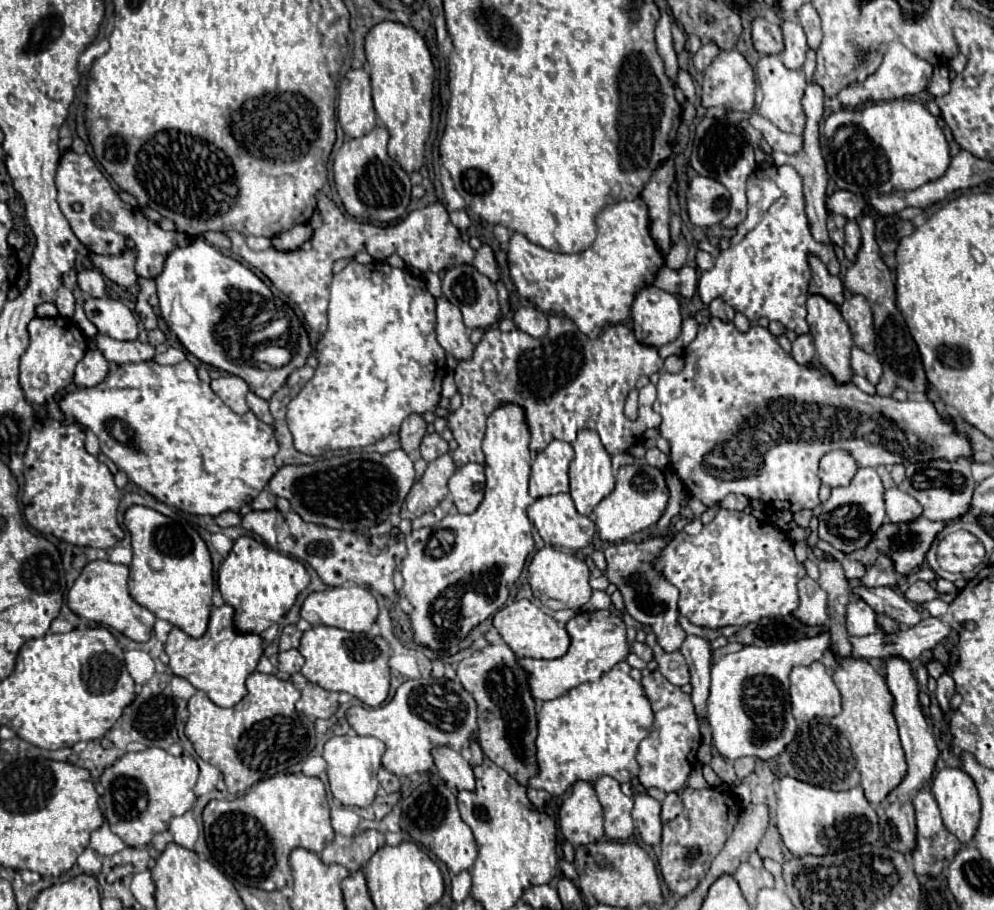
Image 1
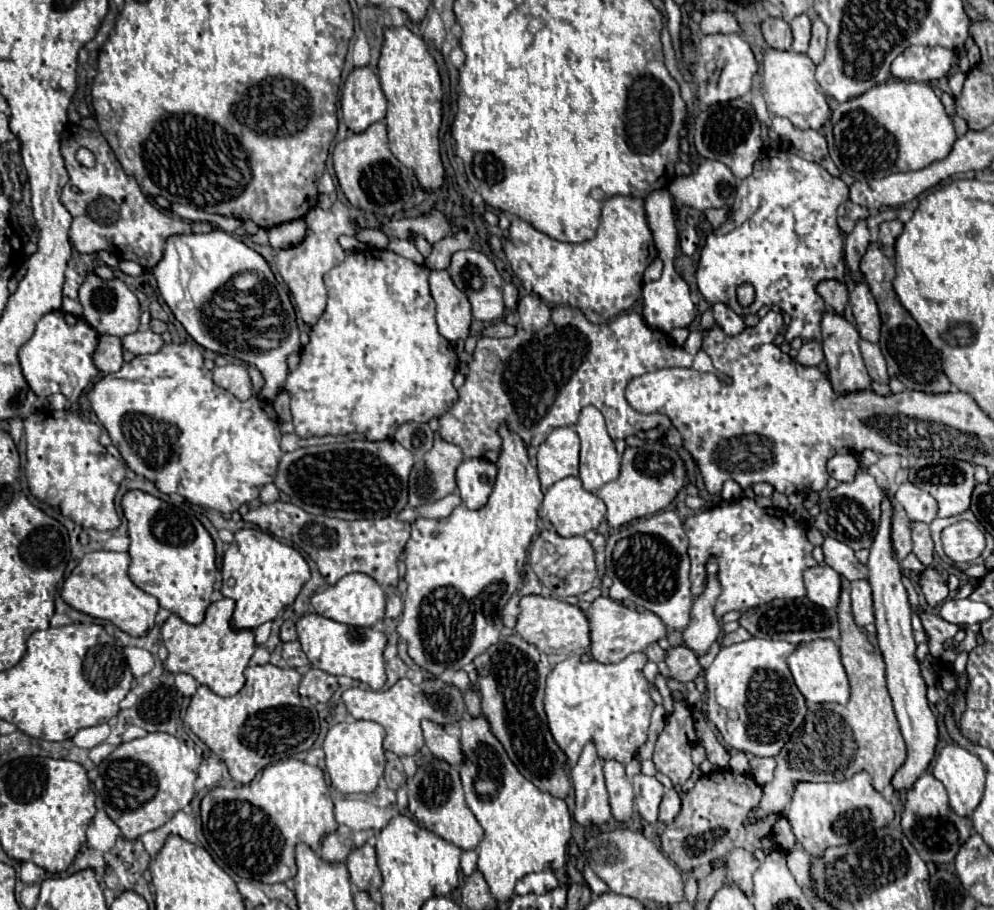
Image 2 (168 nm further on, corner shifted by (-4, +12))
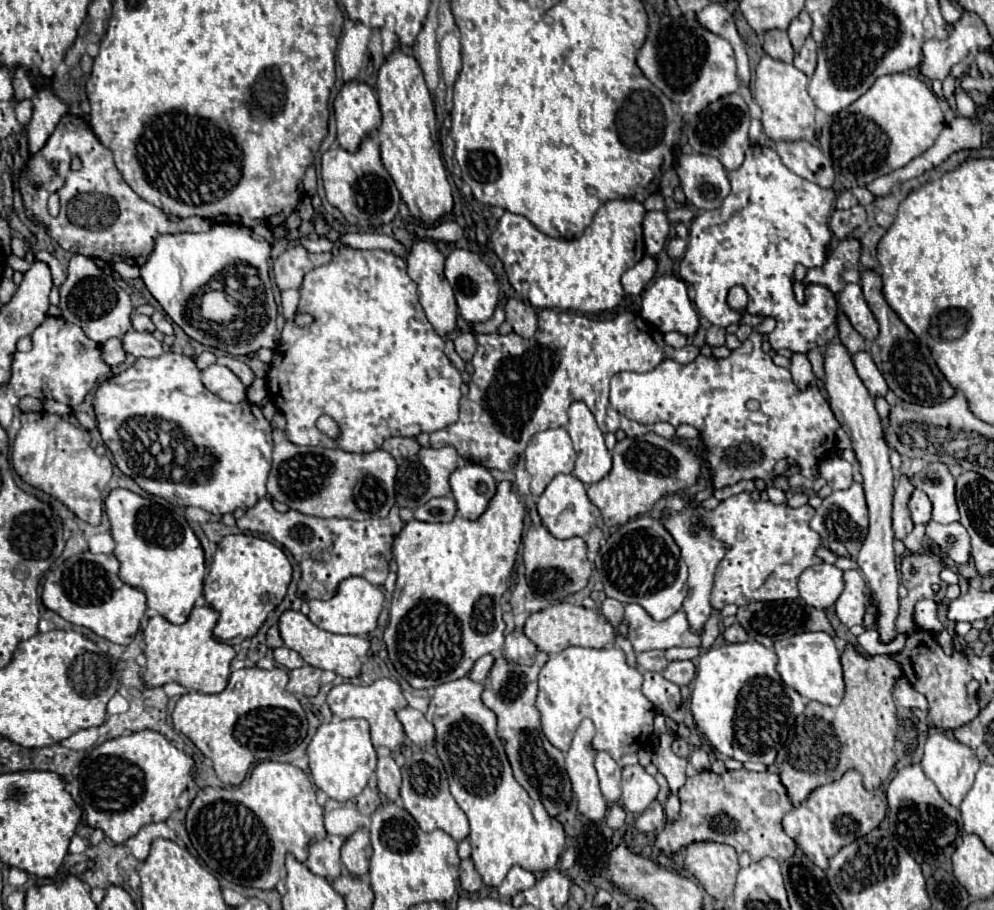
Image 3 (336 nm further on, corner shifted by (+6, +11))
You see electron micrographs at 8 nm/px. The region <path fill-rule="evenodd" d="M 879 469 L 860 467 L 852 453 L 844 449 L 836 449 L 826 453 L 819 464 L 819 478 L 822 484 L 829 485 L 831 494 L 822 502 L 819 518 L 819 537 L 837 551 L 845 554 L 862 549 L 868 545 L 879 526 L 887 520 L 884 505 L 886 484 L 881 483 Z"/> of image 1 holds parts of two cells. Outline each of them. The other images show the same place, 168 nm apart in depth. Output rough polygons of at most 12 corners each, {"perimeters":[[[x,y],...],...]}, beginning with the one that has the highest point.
{"perimeters":[[[836,449],[819,464],[829,487],[849,485],[858,465],[852,453]],[[879,469],[822,502],[819,537],[845,554],[887,520]]]}

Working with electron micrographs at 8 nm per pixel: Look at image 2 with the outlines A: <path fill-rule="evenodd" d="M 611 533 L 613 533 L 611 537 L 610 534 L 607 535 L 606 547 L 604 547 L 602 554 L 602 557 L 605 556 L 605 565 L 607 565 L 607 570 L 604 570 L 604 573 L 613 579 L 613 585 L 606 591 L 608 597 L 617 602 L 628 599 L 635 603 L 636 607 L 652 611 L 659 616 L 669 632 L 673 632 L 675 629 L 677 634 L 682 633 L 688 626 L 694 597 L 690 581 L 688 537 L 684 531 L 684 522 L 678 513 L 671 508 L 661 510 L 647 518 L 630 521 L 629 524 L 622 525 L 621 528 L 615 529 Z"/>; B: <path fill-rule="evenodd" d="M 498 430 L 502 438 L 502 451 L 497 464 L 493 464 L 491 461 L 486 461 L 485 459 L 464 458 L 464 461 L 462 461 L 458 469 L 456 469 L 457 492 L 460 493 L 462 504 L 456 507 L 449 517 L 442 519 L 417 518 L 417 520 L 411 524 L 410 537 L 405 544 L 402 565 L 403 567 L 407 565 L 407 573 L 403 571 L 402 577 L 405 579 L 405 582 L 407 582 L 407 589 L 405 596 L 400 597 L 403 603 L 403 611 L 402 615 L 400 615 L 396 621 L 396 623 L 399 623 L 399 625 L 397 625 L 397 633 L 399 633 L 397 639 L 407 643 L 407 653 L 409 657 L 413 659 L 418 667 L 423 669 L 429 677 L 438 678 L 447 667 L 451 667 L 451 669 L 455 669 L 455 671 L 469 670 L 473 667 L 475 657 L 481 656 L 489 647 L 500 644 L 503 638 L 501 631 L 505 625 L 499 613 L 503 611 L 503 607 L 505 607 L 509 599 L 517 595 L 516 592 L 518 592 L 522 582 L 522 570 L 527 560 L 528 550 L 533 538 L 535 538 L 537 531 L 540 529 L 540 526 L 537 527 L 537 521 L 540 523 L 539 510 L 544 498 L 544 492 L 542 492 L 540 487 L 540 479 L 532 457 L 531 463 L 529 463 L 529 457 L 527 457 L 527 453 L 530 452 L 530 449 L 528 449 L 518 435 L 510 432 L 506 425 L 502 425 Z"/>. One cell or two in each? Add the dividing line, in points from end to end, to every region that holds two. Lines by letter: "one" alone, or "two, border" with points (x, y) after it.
A: one
B: two, border (496, 464), (496, 477), (487, 502), (475, 509), (468, 508), (462, 504)

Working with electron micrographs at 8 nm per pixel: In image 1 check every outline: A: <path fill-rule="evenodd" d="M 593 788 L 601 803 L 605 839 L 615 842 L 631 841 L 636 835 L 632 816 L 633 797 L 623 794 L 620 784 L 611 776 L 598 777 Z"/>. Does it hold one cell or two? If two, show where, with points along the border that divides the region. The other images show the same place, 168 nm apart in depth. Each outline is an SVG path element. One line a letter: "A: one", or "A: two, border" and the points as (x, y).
A: one

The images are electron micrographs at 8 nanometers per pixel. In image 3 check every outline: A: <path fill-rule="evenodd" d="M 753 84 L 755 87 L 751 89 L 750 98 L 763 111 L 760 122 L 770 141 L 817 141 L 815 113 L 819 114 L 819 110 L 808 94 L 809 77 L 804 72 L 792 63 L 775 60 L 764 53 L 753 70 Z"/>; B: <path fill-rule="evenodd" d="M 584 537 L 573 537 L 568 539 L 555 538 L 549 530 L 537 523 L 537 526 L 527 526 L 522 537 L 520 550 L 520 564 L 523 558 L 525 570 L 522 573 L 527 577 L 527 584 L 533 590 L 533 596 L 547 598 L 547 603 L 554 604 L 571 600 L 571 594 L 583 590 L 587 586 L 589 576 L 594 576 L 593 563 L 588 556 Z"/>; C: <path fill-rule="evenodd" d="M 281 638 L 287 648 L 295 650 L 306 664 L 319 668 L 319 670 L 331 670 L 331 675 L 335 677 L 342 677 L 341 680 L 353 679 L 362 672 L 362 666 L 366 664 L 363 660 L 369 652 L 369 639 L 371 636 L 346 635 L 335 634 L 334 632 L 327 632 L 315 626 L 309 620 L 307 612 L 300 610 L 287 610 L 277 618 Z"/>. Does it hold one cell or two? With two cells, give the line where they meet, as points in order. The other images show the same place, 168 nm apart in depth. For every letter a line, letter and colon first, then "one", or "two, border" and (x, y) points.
A: one
B: one
C: one

